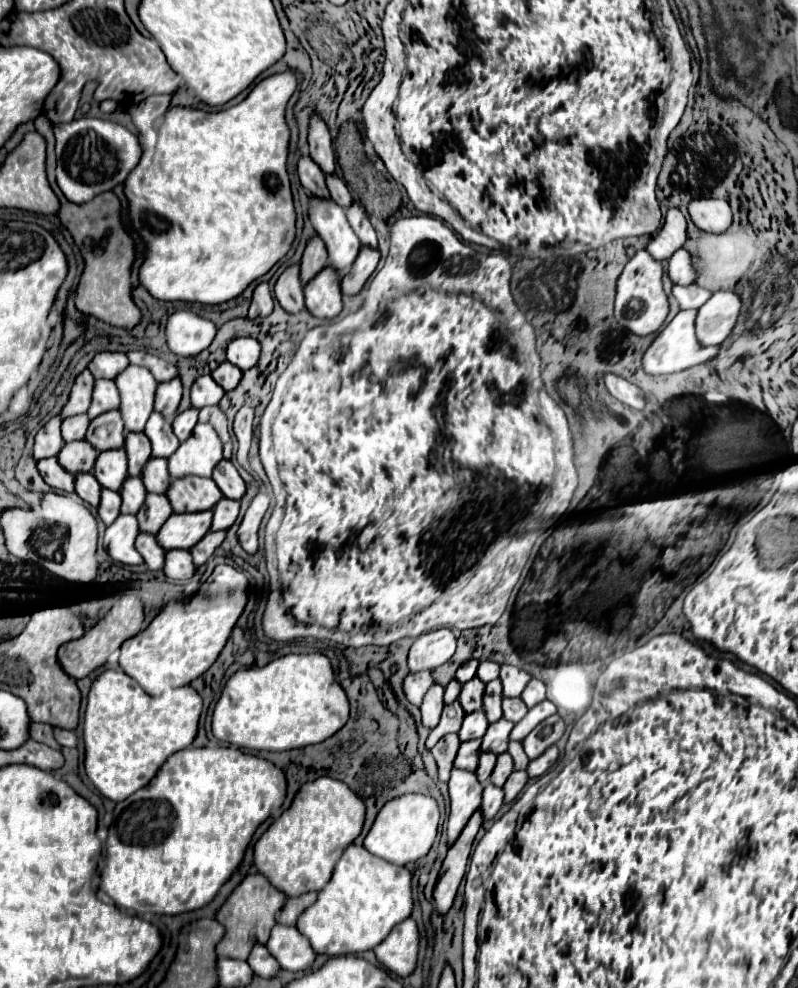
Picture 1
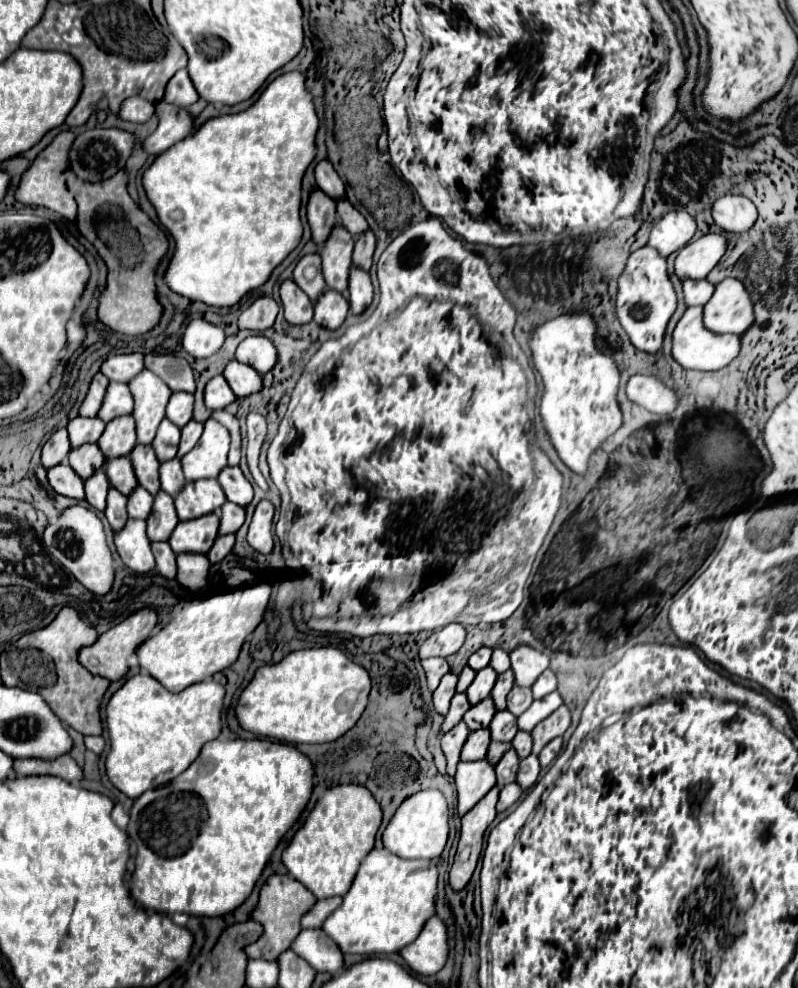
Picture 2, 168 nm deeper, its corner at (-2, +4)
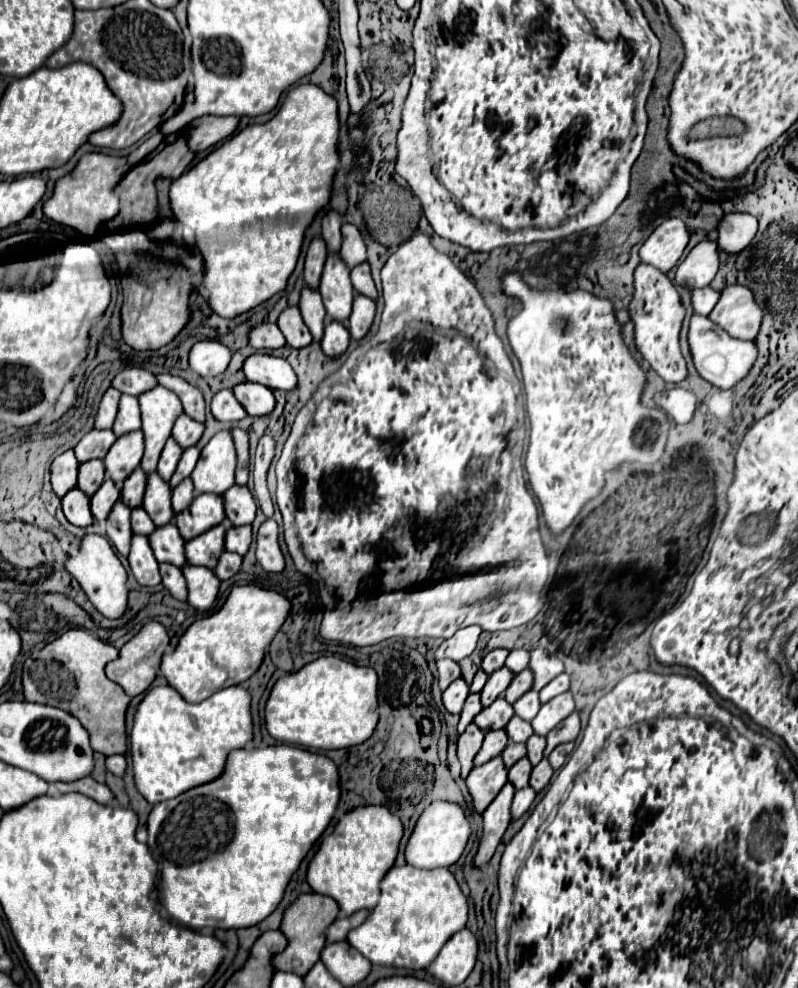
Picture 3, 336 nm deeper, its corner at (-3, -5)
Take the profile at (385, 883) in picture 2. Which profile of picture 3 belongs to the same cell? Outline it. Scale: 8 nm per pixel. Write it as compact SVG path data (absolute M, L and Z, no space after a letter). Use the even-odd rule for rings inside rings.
M413 865L393 867L381 883L381 899L371 917L353 929L347 941L373 965L427 969L433 957L457 931L465 929L469 917L467 895L449 869L417 869Z

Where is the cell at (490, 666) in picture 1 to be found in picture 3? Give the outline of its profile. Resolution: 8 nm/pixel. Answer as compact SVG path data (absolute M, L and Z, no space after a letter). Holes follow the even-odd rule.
M525 649L511 651L509 657L507 657L507 661L505 661L505 665L509 669L513 669L513 673L519 673L519 671L527 669L529 667L529 651L525 651Z

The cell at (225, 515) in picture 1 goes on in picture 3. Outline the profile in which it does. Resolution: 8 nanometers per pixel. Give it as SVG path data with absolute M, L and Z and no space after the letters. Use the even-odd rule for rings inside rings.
M251 525L229 527L225 537L225 549L237 555L245 555L251 547Z

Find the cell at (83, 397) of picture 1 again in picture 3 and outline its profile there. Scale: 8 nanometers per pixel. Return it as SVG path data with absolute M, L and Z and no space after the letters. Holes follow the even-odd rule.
M109 387L99 403L99 413L95 417L95 427L97 429L111 429L117 417L117 407L119 407L119 397L121 393L113 387Z

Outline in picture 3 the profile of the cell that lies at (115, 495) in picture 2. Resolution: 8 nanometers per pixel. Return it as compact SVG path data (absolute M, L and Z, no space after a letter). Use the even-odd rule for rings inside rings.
M119 499L119 503L109 513L107 527L105 527L109 541L125 557L129 555L129 545L131 545L131 537L133 537L133 531L131 531L131 525L129 525L129 517L131 517L131 509L125 507L125 503L121 503L121 499Z

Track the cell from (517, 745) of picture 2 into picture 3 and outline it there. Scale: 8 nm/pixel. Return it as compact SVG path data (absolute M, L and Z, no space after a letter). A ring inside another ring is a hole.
M533 735L529 741L527 741L527 757L531 761L531 765L537 765L541 759L543 759L543 751L545 751L545 737L541 735Z

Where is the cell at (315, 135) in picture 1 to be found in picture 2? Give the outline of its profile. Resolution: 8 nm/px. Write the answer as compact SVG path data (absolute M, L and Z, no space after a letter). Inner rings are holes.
M320 160L316 166L316 184L334 200L342 198L346 192L344 182L340 180L340 176L336 174L336 170L332 168L330 160Z

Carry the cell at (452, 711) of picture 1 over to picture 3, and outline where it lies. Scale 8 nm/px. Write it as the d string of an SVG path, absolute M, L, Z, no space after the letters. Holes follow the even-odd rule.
M471 693L471 695L467 697L467 701L465 701L463 711L461 711L461 721L459 721L459 725L457 725L457 731L463 733L465 727L475 719L475 715L481 713L481 709L483 709L483 705L481 705L481 695L479 695L479 693Z

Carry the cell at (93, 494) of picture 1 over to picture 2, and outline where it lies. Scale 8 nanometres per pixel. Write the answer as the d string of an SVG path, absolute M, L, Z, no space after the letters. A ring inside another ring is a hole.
M98 470L88 480L84 480L84 488L86 488L88 504L94 506L96 510L104 510L106 508L106 494L108 494L108 488L110 488L106 474L102 470Z

